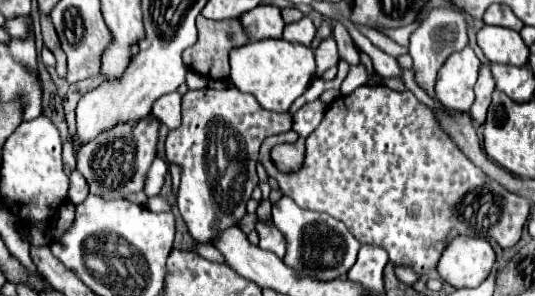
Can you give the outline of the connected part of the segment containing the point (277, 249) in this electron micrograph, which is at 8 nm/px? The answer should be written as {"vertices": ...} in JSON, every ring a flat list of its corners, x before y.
{"vertices":[[268,219,268,221,258,221,256,223,256,229,258,229,258,237,260,237,260,243,258,247,266,249,266,251,272,251,276,253,280,259,284,259,286,255,286,239,284,235,274,227,274,223]]}

